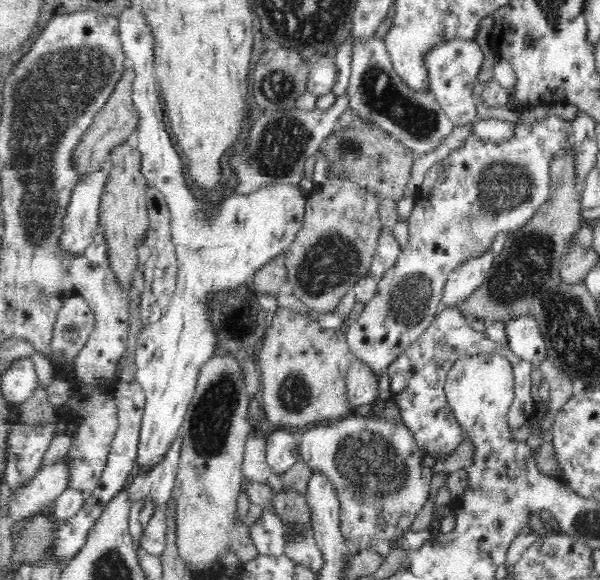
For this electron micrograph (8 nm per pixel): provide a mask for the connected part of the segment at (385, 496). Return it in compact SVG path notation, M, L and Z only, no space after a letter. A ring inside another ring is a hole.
M349 413L343 419L330 421L328 425L310 425L299 435L298 445L303 461L311 469L323 471L332 480L339 495L340 529L349 551L357 554L360 549L372 549L387 555L392 549L392 539L408 528L419 510L426 503L432 470L422 466L423 454L413 434L401 419L371 419Z

